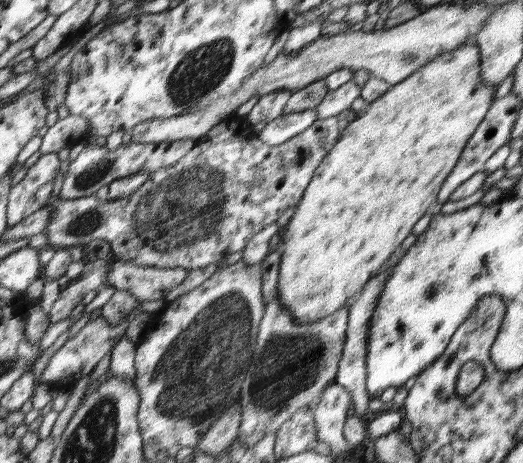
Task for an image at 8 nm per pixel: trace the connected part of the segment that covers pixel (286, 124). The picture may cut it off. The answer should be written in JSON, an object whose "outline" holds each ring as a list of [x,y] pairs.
{"outline":[[[314,109],[290,113],[290,115],[283,114],[267,123],[266,127],[260,131],[260,140],[272,146],[280,145],[303,133],[317,119]]]}

